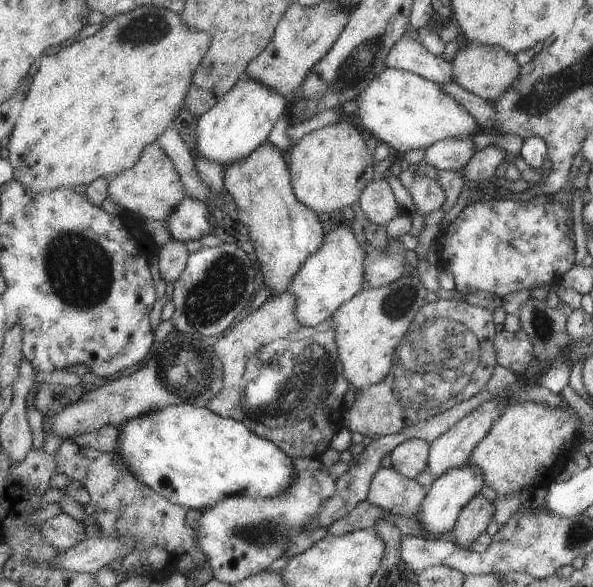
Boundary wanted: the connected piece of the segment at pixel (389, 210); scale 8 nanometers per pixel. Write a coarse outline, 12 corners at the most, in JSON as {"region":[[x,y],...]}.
{"region":[[385,176],[370,181],[358,203],[366,218],[384,226],[399,214]]}

